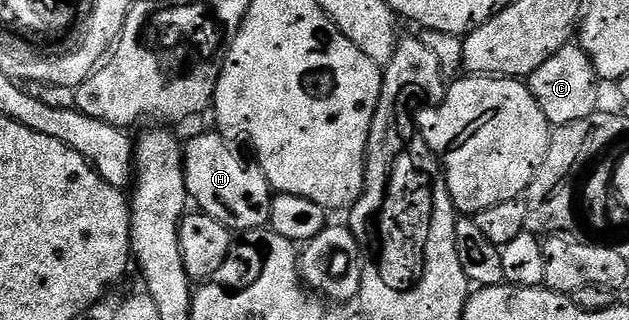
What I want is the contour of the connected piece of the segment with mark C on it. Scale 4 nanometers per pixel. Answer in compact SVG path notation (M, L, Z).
M578 44L560 46L529 74L531 95L537 100L541 112L545 112L552 127L581 120L596 109L595 82L597 83L597 75L591 58Z

